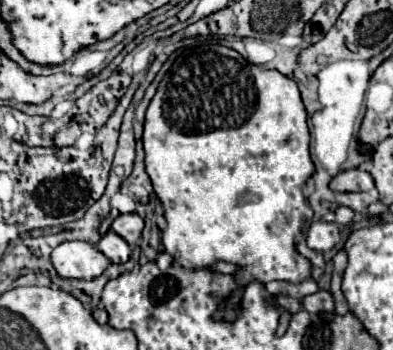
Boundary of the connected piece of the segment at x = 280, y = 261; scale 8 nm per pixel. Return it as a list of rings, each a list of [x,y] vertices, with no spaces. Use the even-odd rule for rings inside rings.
[[[200,45],[194,49],[186,49],[182,51],[182,55],[172,63],[172,67],[168,69],[168,73],[164,75],[164,79],[158,85],[158,91],[154,95],[154,99],[150,101],[150,107],[146,111],[146,123],[144,123],[144,135],[142,135],[142,143],[144,143],[144,165],[146,165],[146,173],[152,181],[152,189],[158,195],[162,207],[164,207],[164,217],[166,217],[166,229],[162,231],[162,245],[164,251],[174,259],[174,263],[182,265],[184,269],[206,269],[210,265],[214,265],[216,261],[226,261],[226,263],[234,263],[240,269],[236,271],[236,281],[240,285],[248,285],[250,281],[288,281],[288,283],[302,283],[306,279],[310,279],[312,275],[312,263],[302,257],[296,249],[296,237],[302,231],[302,223],[306,221],[306,215],[312,215],[312,209],[306,201],[306,197],[302,195],[304,183],[306,179],[314,173],[314,163],[310,159],[310,133],[308,133],[308,123],[306,123],[306,109],[304,103],[300,99],[300,91],[296,87],[296,81],[278,73],[278,71],[266,71],[258,65],[248,63],[240,53],[236,53],[230,47],[224,45]],[[244,191],[252,191],[260,195],[258,203],[244,203],[244,205],[236,205],[238,197]]]

